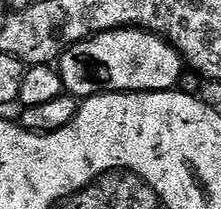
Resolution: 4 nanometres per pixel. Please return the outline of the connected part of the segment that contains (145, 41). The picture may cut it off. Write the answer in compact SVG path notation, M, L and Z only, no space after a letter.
M116 29L113 33L97 33L72 45L61 55L58 68L62 75L65 94L87 99L101 93L166 93L177 88L180 76L186 73L186 62L180 50L167 39L146 29Z

